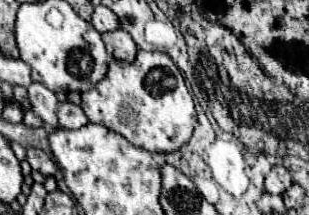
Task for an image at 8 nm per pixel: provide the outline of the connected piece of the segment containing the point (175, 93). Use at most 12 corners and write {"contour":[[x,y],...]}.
{"contour":[[172,59],[110,61],[82,93],[90,123],[152,153],[180,149],[196,111]]}

